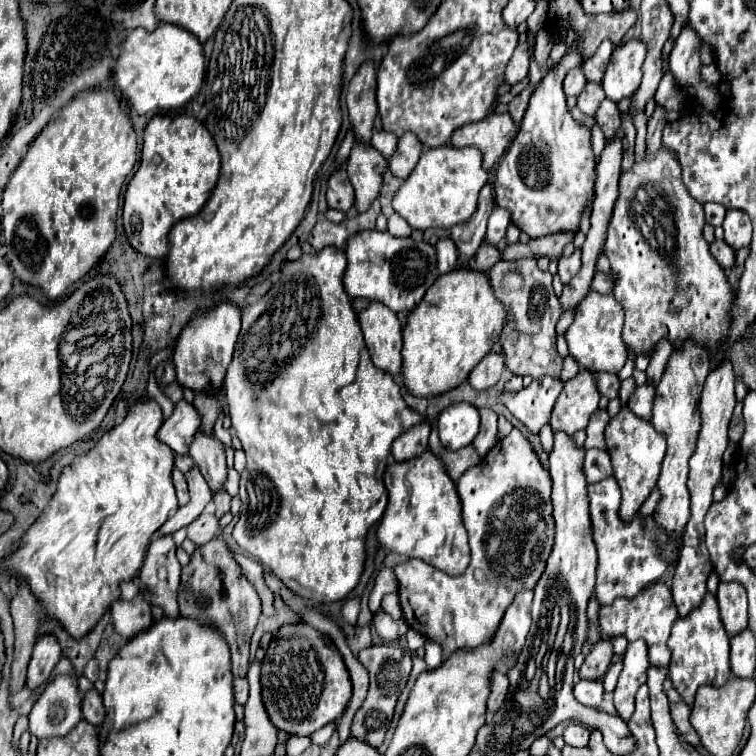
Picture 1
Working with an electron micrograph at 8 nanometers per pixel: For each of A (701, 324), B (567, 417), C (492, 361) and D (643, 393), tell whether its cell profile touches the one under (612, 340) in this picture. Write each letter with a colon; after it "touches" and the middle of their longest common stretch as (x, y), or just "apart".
A: touches (623, 321)
B: touches (587, 370)
C: apart
D: apart

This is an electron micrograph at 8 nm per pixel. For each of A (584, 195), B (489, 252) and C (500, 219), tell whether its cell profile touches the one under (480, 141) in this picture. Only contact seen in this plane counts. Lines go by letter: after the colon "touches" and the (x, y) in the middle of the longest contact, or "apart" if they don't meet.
A: touches (507, 149)
B: apart
C: apart

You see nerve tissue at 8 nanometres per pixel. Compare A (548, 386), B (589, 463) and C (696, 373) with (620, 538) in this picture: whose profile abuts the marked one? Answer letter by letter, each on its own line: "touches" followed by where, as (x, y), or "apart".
A: apart
B: touches (600, 480)
C: touches (656, 523)

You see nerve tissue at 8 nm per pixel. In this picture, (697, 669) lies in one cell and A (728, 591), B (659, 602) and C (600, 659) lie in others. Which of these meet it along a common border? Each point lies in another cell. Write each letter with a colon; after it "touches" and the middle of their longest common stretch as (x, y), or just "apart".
A: touches (720, 616)
B: touches (668, 644)
C: apart

